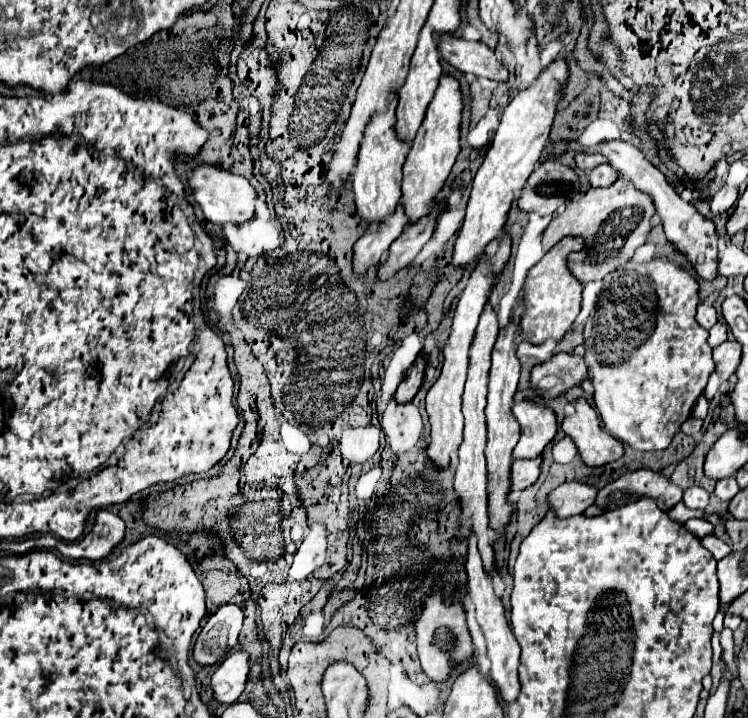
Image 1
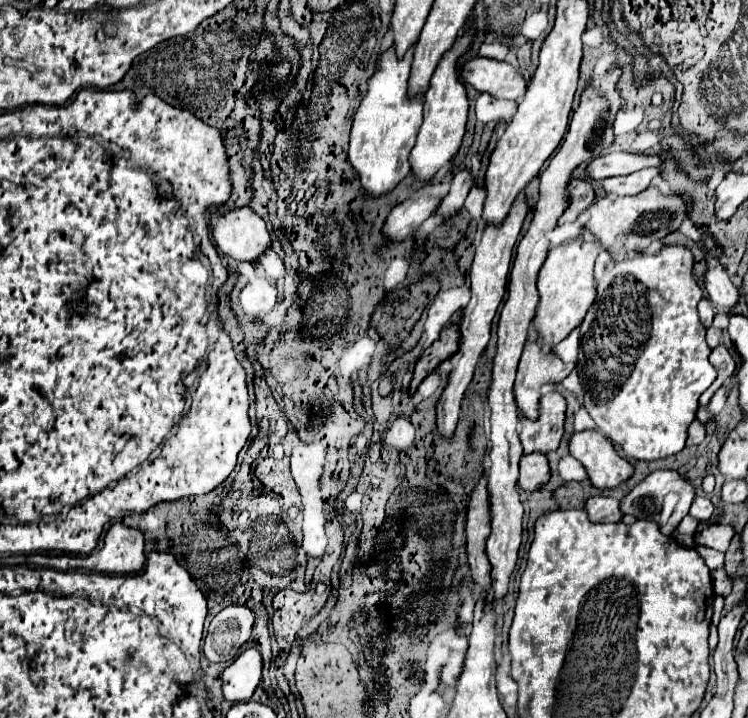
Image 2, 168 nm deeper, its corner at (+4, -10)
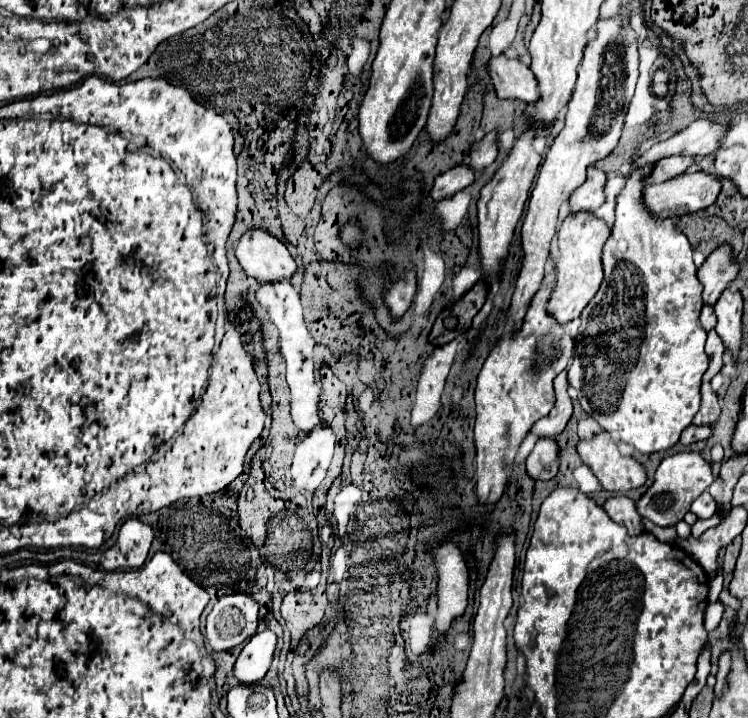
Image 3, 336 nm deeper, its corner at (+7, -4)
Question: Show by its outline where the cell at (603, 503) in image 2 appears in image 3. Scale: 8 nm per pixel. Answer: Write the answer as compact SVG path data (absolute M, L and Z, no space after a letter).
M618 495L618 497L610 497L604 503L606 513L612 517L612 521L616 521L618 525L626 525L628 535L640 535L646 533L646 527L642 523L642 517L638 515L638 511L634 509L634 501L628 499L626 495Z

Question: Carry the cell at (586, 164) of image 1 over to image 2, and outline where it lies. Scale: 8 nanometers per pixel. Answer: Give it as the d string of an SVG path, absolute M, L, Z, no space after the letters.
M609 153L593 159L585 173L589 179L599 181L605 177L615 177L615 175L629 175L633 171L639 171L643 167L659 167L661 159L659 157L647 157L647 155L633 155L633 153Z

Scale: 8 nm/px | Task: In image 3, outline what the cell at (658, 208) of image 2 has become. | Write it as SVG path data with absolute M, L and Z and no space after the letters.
M684 173L664 183L648 185L644 189L644 201L658 217L678 219L682 215L696 213L700 209L710 207L722 183L716 175L710 173Z

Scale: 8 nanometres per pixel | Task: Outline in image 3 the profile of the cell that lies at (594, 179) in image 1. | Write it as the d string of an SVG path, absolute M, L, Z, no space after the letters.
M666 157L656 163L656 169L652 177L648 177L648 183L662 183L676 175L682 175L694 165L694 157Z

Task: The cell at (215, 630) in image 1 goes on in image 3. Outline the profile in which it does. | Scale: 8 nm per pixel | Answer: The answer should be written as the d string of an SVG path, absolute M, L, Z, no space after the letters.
M246 593L222 595L206 617L206 637L214 651L232 649L256 633L258 601Z

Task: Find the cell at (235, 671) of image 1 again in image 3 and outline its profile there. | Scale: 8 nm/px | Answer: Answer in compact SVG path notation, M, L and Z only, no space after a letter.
M262 631L256 633L242 649L236 665L234 665L234 677L240 683L258 683L270 669L274 651L276 651L276 633L274 631Z

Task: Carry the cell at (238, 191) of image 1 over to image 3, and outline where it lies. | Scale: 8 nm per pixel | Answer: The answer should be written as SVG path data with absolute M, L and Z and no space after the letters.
M262 229L248 231L240 239L236 257L246 275L258 283L278 283L282 279L290 279L298 269L286 245Z

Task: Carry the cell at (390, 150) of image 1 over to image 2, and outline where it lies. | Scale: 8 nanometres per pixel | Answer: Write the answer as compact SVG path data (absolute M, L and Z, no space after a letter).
M413 47L403 59L395 57L393 49L387 49L381 55L379 69L369 81L369 91L363 97L351 129L349 143L349 161L357 171L361 189L369 197L381 197L391 193L397 183L409 173L409 151L415 145L417 131L423 121L423 101L419 97L407 97L407 79L413 59Z

